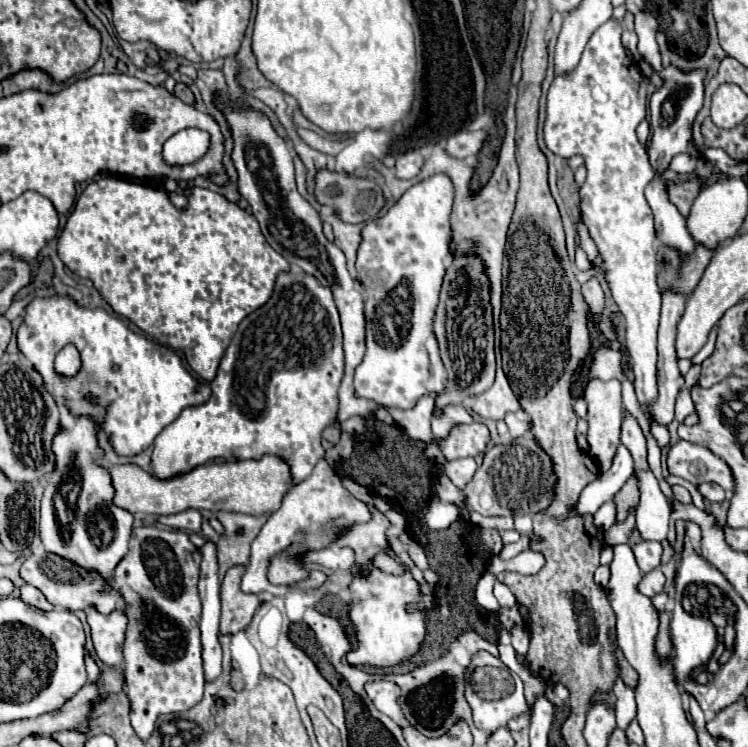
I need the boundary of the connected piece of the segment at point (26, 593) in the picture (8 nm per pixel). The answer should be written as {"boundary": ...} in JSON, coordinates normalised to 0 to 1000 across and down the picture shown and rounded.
{"boundary":[[[32,782],[29,787],[27,787],[27,793],[29,793],[29,803],[35,806],[35,809],[40,809],[40,811],[45,811],[45,814],[51,814],[51,817],[59,817],[59,819],[64,819],[64,817],[70,817],[72,811],[59,801],[59,795],[53,795],[53,790],[48,790],[45,784],[37,784],[37,782]]]}

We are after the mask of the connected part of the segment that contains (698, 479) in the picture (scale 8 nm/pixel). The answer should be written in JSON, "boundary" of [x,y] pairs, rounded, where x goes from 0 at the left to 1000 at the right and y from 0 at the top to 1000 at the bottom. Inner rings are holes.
{"boundary":[[[906,589],[893,600],[893,632],[909,637],[925,651],[952,645],[968,656],[979,656],[979,632],[947,600]]]}

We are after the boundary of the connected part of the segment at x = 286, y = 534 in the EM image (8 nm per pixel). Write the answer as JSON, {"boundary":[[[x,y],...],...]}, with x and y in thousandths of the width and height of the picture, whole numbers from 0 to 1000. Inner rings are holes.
{"boundary":[[[428,616],[420,627],[420,632],[401,645],[401,651],[390,651],[377,672],[377,677],[361,691],[361,696],[350,704],[348,715],[340,720],[337,726],[337,744],[334,744],[334,755],[324,771],[324,793],[329,795],[366,795],[366,798],[377,798],[382,793],[382,787],[374,784],[364,784],[356,774],[356,763],[358,763],[358,752],[361,747],[366,747],[369,742],[380,739],[388,731],[388,723],[393,715],[409,710],[417,701],[439,701],[449,693],[463,693],[465,699],[492,699],[495,696],[495,685],[489,680],[487,672],[476,669],[455,645],[452,635],[439,624],[436,616]]]}

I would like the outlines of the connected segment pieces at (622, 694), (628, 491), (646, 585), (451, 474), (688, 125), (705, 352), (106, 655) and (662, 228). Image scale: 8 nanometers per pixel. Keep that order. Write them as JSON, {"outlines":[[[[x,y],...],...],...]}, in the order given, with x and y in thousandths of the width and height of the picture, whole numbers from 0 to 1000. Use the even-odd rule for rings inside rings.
{"outlines":[[[[824,913],[824,942],[821,942],[821,953],[824,953],[824,967],[829,977],[837,977],[842,972],[842,967],[850,961],[850,937],[848,937],[848,926],[845,924],[834,924],[834,918],[829,918],[829,913]]],[[[850,648],[832,651],[832,656],[826,659],[826,691],[824,691],[824,699],[834,699],[840,693],[842,683],[853,677],[853,667],[856,667],[856,653]]],[[[877,760],[877,763],[869,763],[869,766],[861,768],[858,774],[861,774],[861,776],[856,779],[856,795],[872,801],[880,795],[880,793],[885,793],[890,774],[888,774],[888,768],[885,768],[880,760]]],[[[612,613],[596,624],[596,635],[610,653],[620,653],[626,648],[626,643],[631,643],[636,627],[639,624],[636,624],[634,613]]],[[[901,88],[880,94],[888,104],[888,115],[872,126],[869,131],[869,195],[866,195],[866,209],[869,220],[874,222],[877,230],[890,228],[896,214],[909,206],[920,203],[920,190],[925,185],[925,163],[939,142],[941,134],[941,94],[933,96],[906,96]]],[[[952,442],[952,447],[949,447],[944,463],[930,474],[930,479],[925,479],[925,487],[939,487],[947,477],[952,477],[952,471],[955,471],[955,461],[957,461],[957,442]]],[[[120,811],[115,817],[115,833],[120,838],[128,884],[144,894],[163,892],[160,859],[166,859],[166,843],[171,835],[166,827],[166,814],[155,814],[150,822],[139,825],[126,811]]],[[[877,236],[874,244],[869,244],[864,268],[874,284],[877,316],[885,321],[885,327],[906,332],[912,340],[922,340],[928,335],[928,321],[917,305],[917,295],[912,292],[912,286],[893,270],[885,238]]]]}

